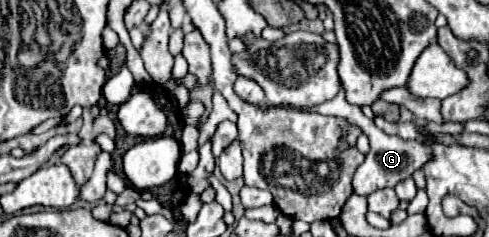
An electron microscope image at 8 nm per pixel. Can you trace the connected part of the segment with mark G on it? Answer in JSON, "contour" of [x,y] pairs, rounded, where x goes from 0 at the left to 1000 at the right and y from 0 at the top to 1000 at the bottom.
{"contour":[[[697,363],[693,397],[652,447],[640,447],[632,456],[636,473],[652,473],[652,481],[673,481],[673,489],[706,489],[714,515],[738,532],[738,549],[755,574],[755,608],[759,608],[759,633],[755,650],[746,658],[746,684],[726,717],[726,743],[722,743],[722,810],[734,819],[734,827],[755,827],[763,819],[767,802],[779,802],[779,793],[791,793],[791,785],[808,785],[812,768],[836,751],[853,709],[865,709],[865,692],[881,667],[881,633],[873,616],[865,616],[865,599],[857,591],[824,591],[816,574],[796,574],[787,565],[783,549],[775,549],[742,473],[734,447],[718,447],[706,414],[706,380]]]}

